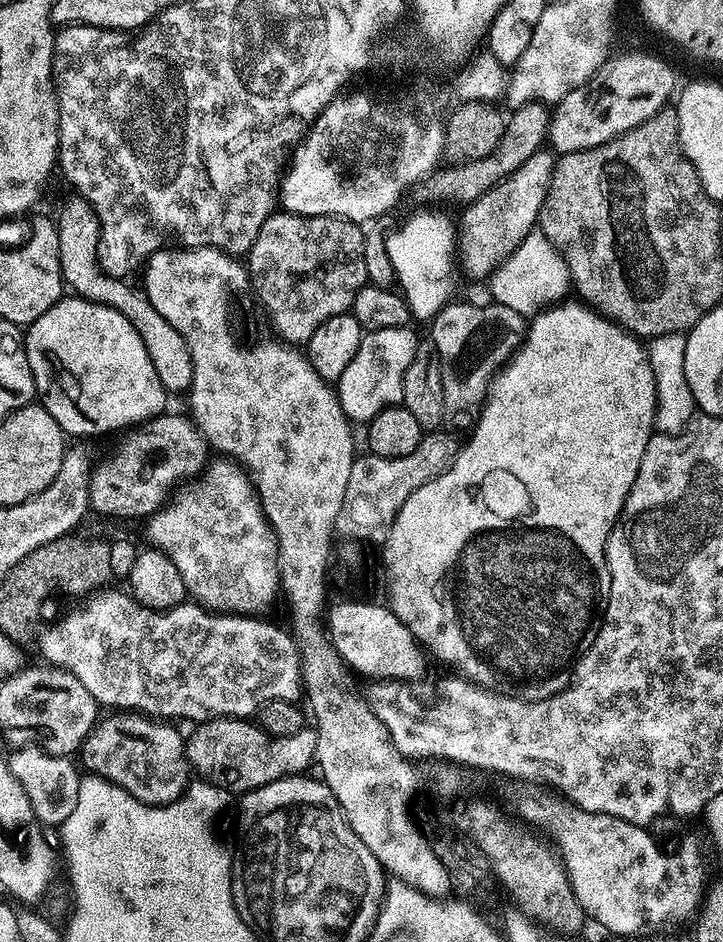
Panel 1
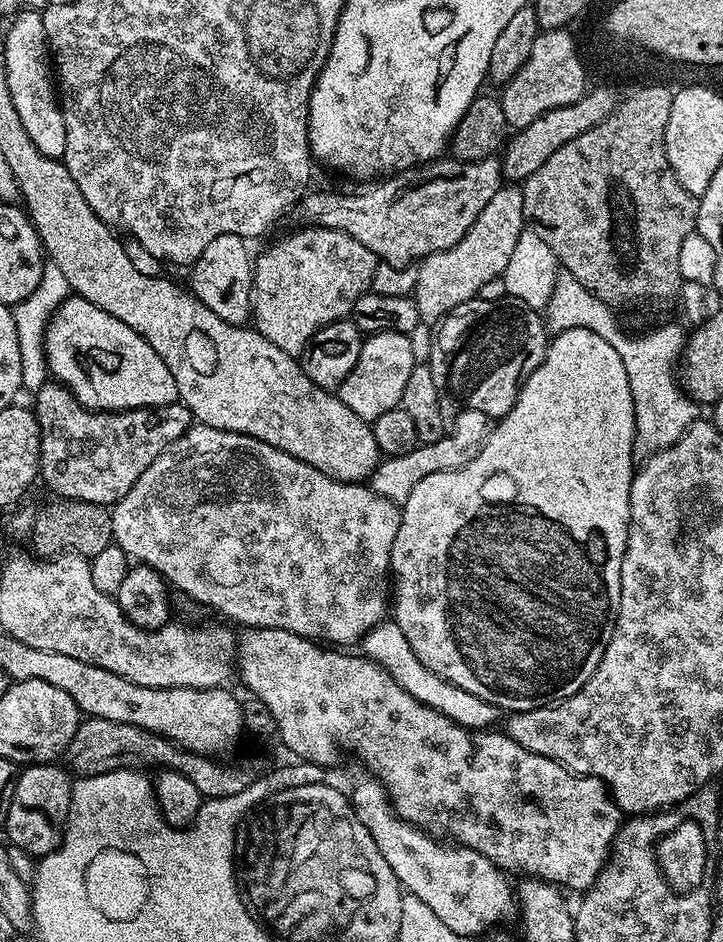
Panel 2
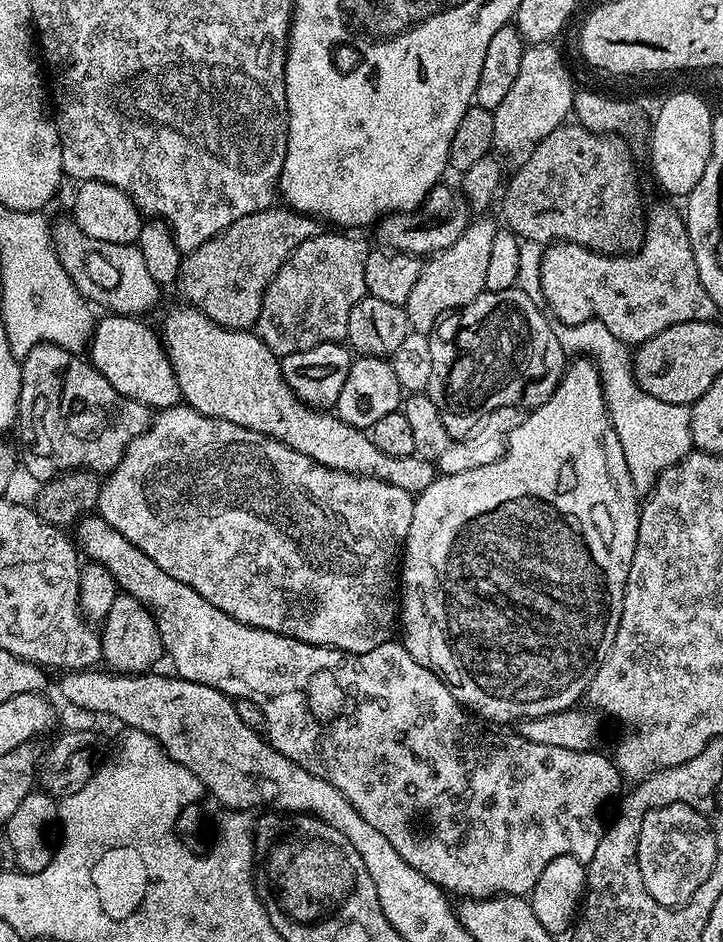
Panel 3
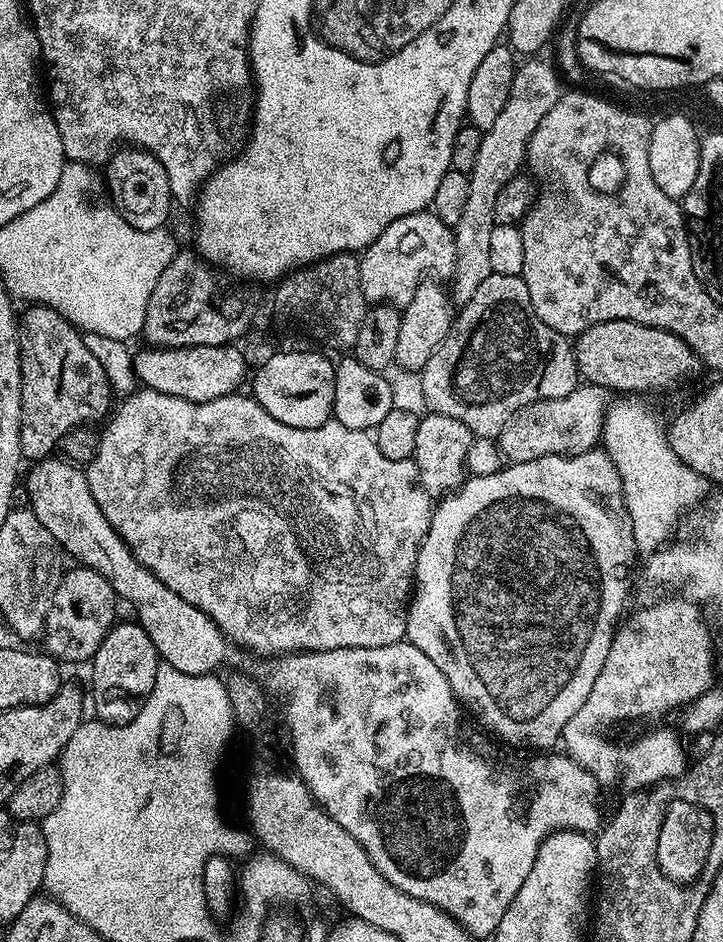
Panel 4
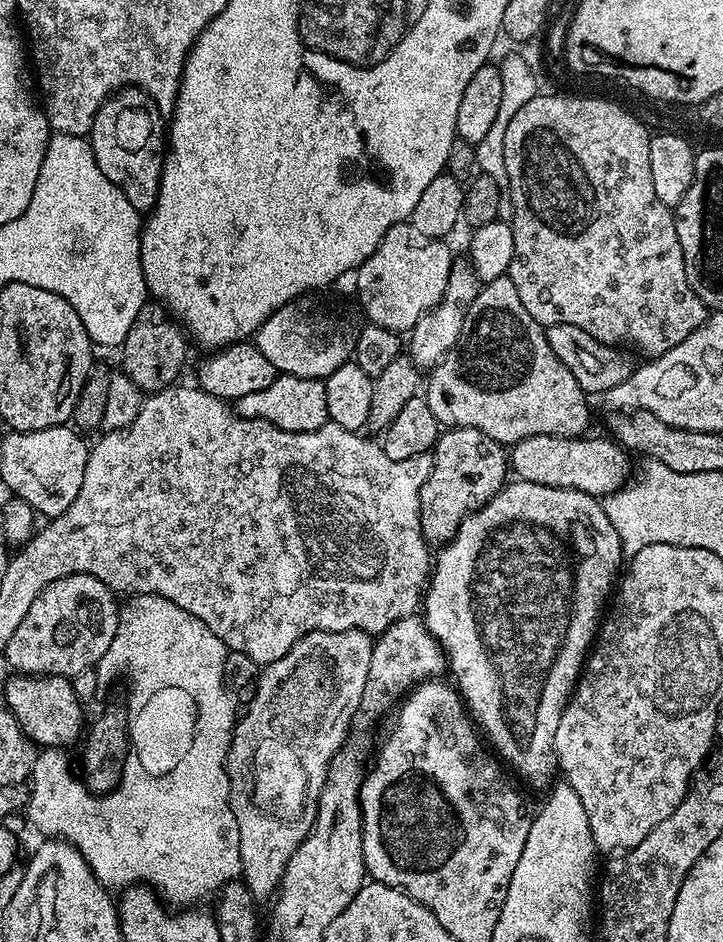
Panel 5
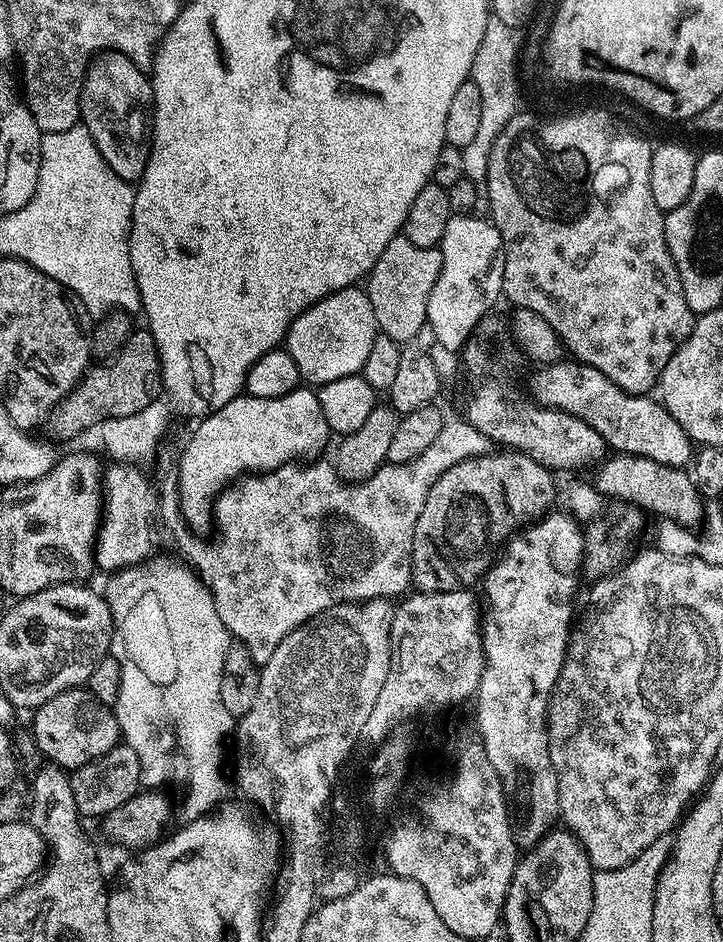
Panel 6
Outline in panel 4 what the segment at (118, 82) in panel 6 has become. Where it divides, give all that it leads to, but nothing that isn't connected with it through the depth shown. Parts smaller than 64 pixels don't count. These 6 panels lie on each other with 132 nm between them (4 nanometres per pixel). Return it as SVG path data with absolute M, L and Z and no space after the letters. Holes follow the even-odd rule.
M135 146L121 147L108 157L104 170L108 192L112 195L110 203L122 218L126 218L126 222L130 222L130 226L138 230L154 230L167 225L168 215L174 207L170 178L166 178L166 170L152 152Z

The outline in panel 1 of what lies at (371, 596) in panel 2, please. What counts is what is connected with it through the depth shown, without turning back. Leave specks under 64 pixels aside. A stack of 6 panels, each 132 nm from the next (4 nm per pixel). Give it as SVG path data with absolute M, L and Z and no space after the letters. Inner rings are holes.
M213 459L199 475L181 483L170 499L147 517L147 543L166 553L170 562L178 566L178 574L182 574L182 582L186 582L193 601L220 614L264 614L282 592L276 534L264 516L253 477L235 459L216 459L220 460Z

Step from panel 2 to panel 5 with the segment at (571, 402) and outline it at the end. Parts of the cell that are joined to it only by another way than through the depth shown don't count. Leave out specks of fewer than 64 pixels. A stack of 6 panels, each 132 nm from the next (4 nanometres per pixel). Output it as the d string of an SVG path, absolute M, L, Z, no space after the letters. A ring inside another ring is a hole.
M517 479L515 482L505 483L500 492L498 494L494 494L494 498L490 498L487 504L483 504L482 507L477 510L477 512L471 512L471 514L466 517L466 519L464 519L462 523L460 523L455 536L453 536L447 544L443 545L443 547L439 549L439 552L440 557L438 557L437 560L435 557L434 567L431 569L430 572L430 583L427 585L426 591L422 597L423 622L428 627L428 632L430 633L430 635L432 635L435 640L440 641L440 647L443 648L446 653L447 671L450 673L450 676L452 672L453 678L451 677L451 679L454 681L455 687L458 689L473 721L475 721L475 723L479 725L479 727L482 729L482 732L482 727L484 727L485 733L483 732L483 735L486 737L486 740L486 735L488 735L489 741L487 740L487 743L494 749L495 755L499 757L499 759L503 761L503 763L507 765L507 767L511 769L513 773L515 773L514 771L516 771L517 774L520 775L521 778L524 779L530 787L543 788L543 790L547 789L549 785L551 785L553 781L557 779L558 776L556 751L554 750L554 734L558 730L558 722L562 718L562 710L565 708L565 706L568 705L568 698L572 694L572 689L576 687L576 682L580 679L580 674L583 669L585 659L596 638L596 633L598 631L598 621L601 619L602 613L605 611L606 601L609 599L610 593L613 591L614 585L617 583L618 573L621 571L622 568L622 560L620 564L622 553L620 550L620 539L618 538L618 532L614 530L612 526L610 526L610 520L606 518L606 514L604 513L603 503L601 503L601 501L597 499L597 497L586 494L582 490L535 485L534 482Z

